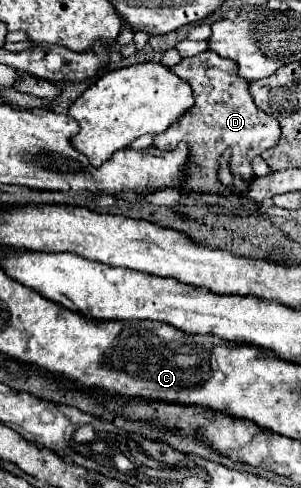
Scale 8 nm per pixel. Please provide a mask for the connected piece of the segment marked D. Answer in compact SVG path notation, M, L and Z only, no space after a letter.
M203 51L195 57L181 59L177 65L171 67L183 81L187 81L193 89L195 105L179 117L177 123L173 123L167 131L153 137L153 147L161 151L175 149L179 141L185 141L189 147L189 161L183 171L183 191L185 193L211 193L219 197L229 197L231 189L219 185L219 159L223 157L225 149L231 149L231 173L237 179L251 181L253 157L259 157L267 147L277 145L281 137L279 123L275 117L263 113L257 109L257 105L251 101L247 81L243 81L235 73L235 61L223 59L213 51Z

